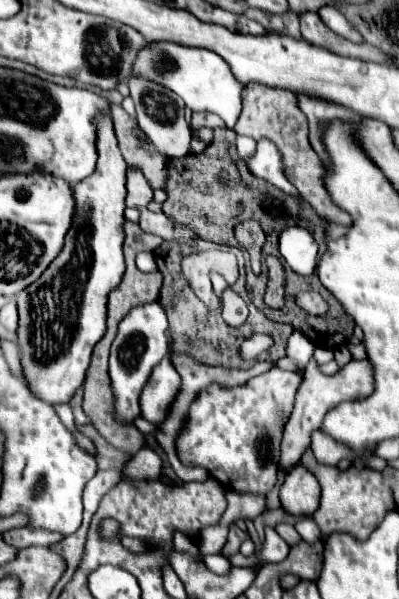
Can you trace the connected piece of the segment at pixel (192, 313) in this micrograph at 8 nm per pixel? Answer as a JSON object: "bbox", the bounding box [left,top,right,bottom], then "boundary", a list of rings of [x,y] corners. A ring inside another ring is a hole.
{"bbox":[156,242,294,370],"boundary":[[[164,242],[158,250],[156,250],[156,258],[164,258],[164,266],[162,266],[162,274],[164,274],[164,286],[160,290],[160,302],[166,310],[168,322],[170,322],[170,338],[172,338],[172,350],[174,354],[188,354],[192,356],[196,362],[206,364],[206,366],[228,366],[228,368],[242,368],[248,370],[252,368],[258,360],[264,360],[266,356],[272,360],[284,358],[284,348],[286,348],[286,340],[288,336],[294,332],[294,328],[290,324],[280,324],[280,322],[272,322],[270,318],[266,318],[258,308],[254,308],[254,304],[250,304],[244,282],[246,282],[246,272],[244,272],[244,256],[240,248],[232,248],[232,254],[236,254],[238,258],[238,266],[240,266],[240,278],[236,282],[234,292],[240,294],[248,306],[250,306],[250,316],[246,320],[246,324],[242,324],[242,328],[232,328],[222,320],[222,310],[210,310],[206,308],[206,304],[202,304],[198,300],[198,296],[192,292],[192,288],[188,286],[188,282],[184,280],[182,268],[180,268],[180,258],[184,258],[188,254],[188,246],[180,246],[174,242]],[[252,334],[268,334],[274,338],[274,346],[270,348],[272,356],[268,352],[264,352],[258,360],[252,362],[244,362],[238,358],[238,348],[242,344],[244,338],[252,336]]]}

